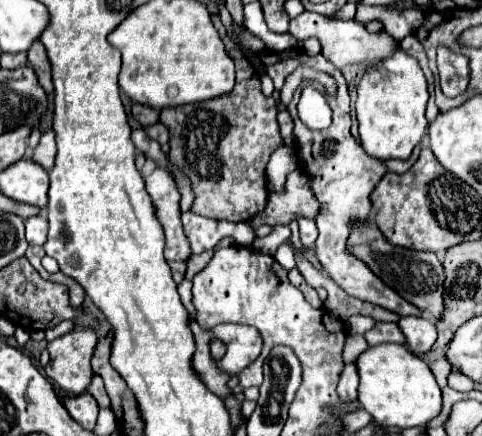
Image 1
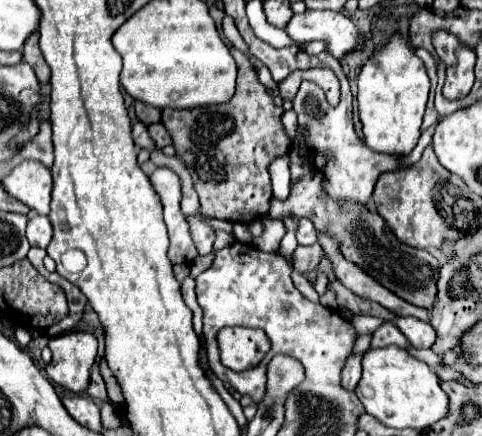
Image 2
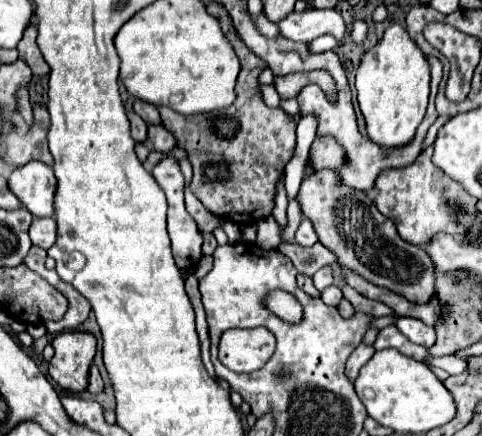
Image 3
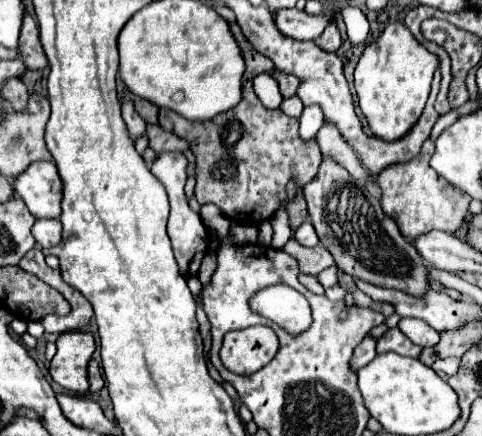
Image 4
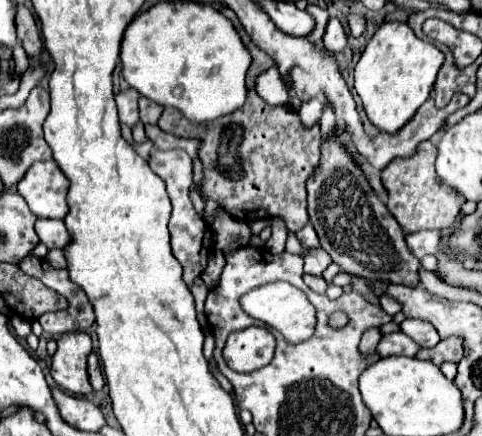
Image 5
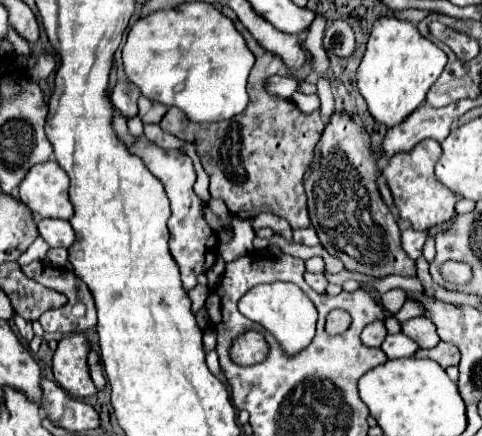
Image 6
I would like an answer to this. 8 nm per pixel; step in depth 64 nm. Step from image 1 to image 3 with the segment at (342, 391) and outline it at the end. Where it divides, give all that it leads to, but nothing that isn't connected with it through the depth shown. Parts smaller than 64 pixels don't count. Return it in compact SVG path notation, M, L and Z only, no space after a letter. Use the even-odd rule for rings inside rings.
M360 344L360 346L350 354L350 358L348 358L348 362L346 362L346 376L350 378L350 382L356 382L360 368L366 364L366 360L370 360L372 354L374 354L374 348L372 348L372 346L364 346L364 344Z

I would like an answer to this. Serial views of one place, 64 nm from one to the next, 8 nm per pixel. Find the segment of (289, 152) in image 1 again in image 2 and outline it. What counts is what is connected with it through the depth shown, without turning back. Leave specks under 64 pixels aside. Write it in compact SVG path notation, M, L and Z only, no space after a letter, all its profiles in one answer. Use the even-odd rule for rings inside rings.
M284 154L270 164L270 178L272 178L274 196L276 198L288 196L290 192L290 154Z

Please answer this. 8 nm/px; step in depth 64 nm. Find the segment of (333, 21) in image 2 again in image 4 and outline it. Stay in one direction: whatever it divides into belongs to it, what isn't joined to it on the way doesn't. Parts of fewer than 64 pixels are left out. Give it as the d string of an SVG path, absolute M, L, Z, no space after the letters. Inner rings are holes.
M290 8L290 10L280 10L274 20L284 36L294 40L314 40L334 20L334 14L324 10L320 16L312 16L308 12Z

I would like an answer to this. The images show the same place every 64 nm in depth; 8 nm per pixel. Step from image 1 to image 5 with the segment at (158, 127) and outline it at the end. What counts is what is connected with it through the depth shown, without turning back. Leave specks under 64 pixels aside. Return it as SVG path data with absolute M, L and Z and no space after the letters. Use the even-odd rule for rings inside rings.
M146 126L146 136L148 140L158 148L158 150L172 150L172 148L180 148L180 150L186 150L192 158L196 156L196 150L198 150L198 140L186 140L186 138L180 138L180 136L174 136L174 134L168 134L168 132L162 132L158 126Z

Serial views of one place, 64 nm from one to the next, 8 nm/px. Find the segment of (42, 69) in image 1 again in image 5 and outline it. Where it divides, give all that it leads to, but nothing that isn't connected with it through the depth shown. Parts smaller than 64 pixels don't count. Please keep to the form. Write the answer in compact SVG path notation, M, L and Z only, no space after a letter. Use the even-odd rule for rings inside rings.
M18 6L18 14L16 14L16 30L18 30L18 40L22 42L22 48L26 50L26 54L30 58L36 58L42 54L42 40L40 40L40 32L36 26L36 20L32 16L32 12L24 6Z

